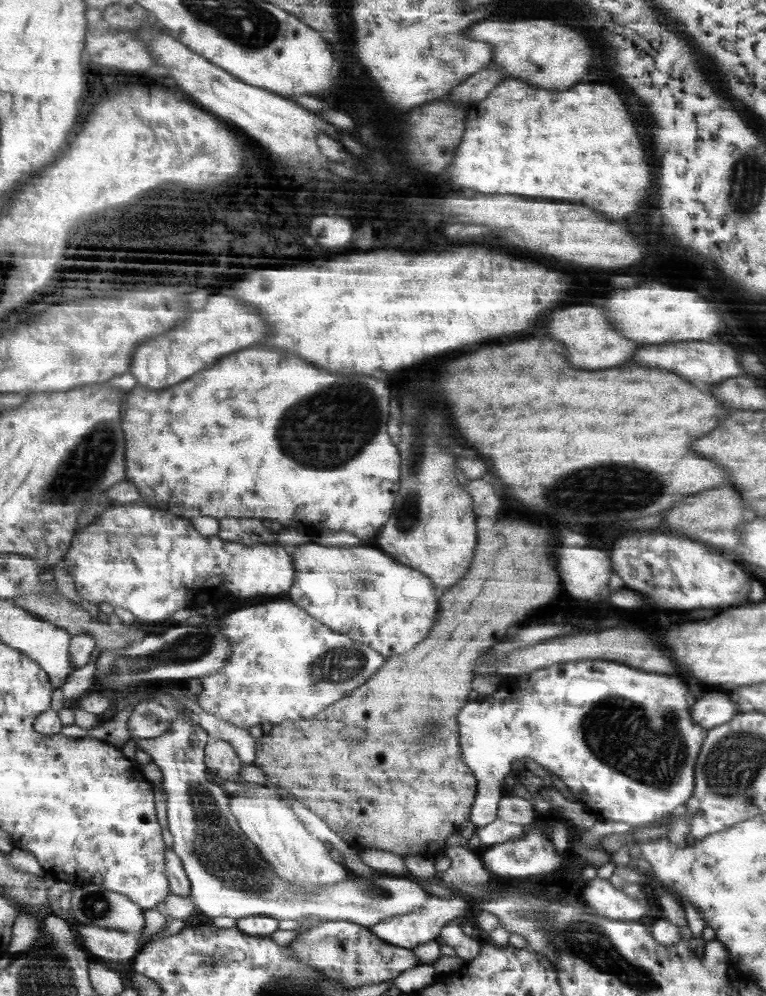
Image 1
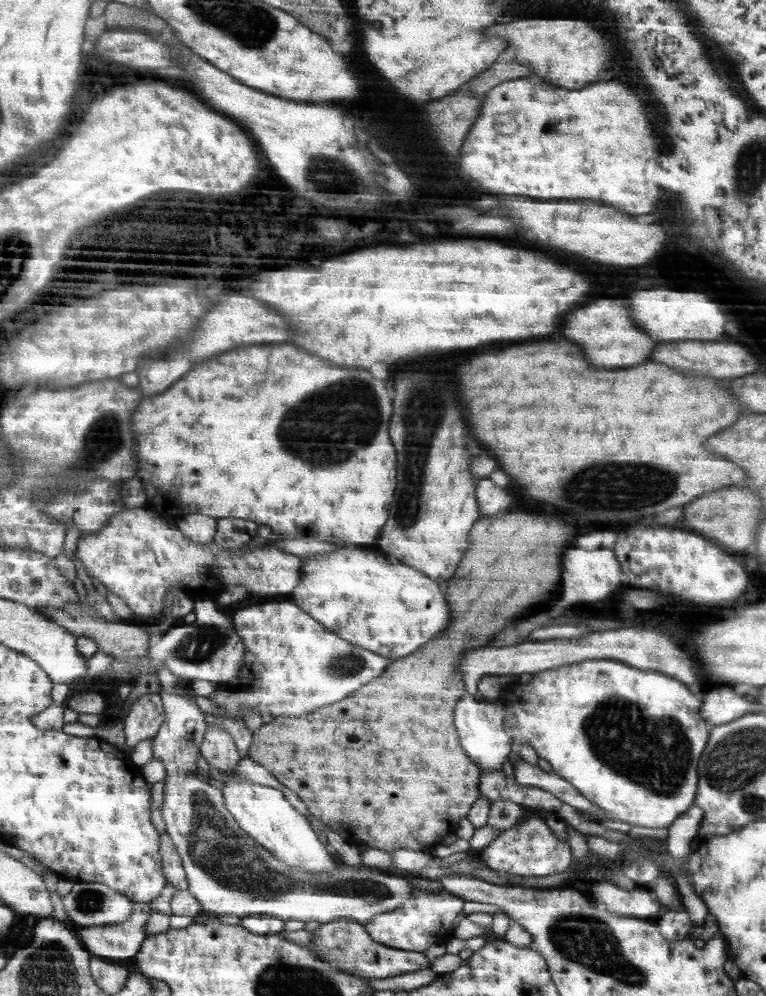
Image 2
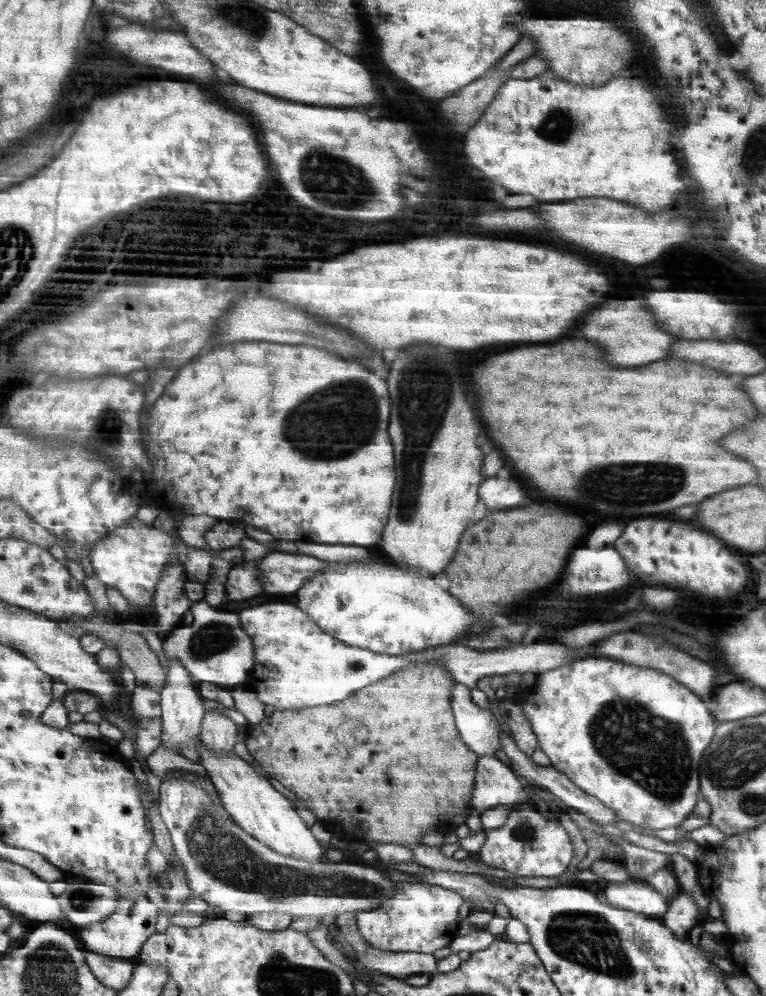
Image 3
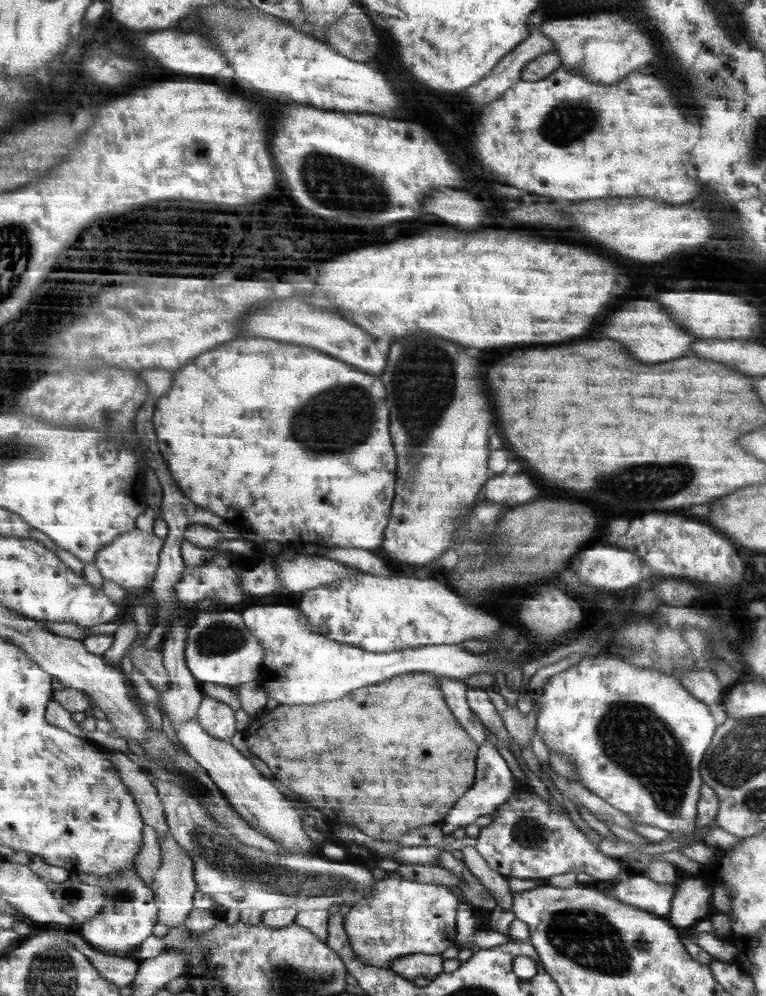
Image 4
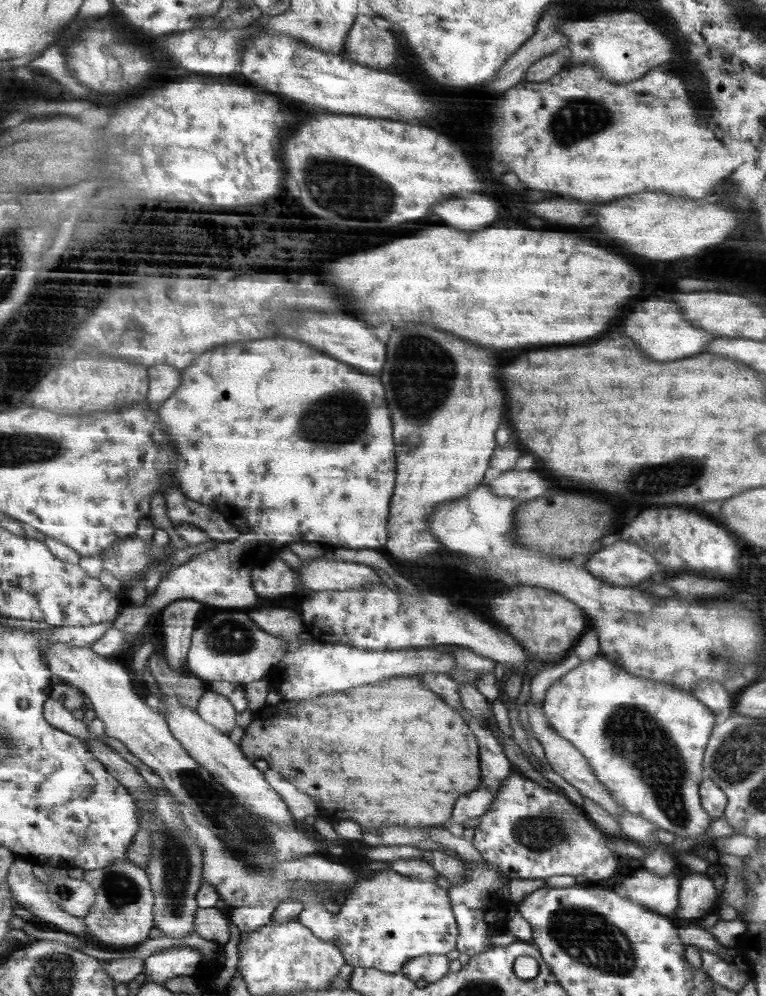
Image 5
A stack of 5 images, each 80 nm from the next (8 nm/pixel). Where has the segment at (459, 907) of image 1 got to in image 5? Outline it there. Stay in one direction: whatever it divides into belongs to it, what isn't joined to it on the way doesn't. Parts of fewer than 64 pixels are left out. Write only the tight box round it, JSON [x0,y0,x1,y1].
[298,868,460,973]

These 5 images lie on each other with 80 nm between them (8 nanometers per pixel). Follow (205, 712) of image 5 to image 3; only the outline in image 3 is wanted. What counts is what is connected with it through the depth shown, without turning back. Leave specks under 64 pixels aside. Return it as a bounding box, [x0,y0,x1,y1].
[200,709,239,755]

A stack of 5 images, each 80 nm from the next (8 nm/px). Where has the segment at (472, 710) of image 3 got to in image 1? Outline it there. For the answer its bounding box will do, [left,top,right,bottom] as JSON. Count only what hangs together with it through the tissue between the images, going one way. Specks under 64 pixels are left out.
[458,660,705,829]

